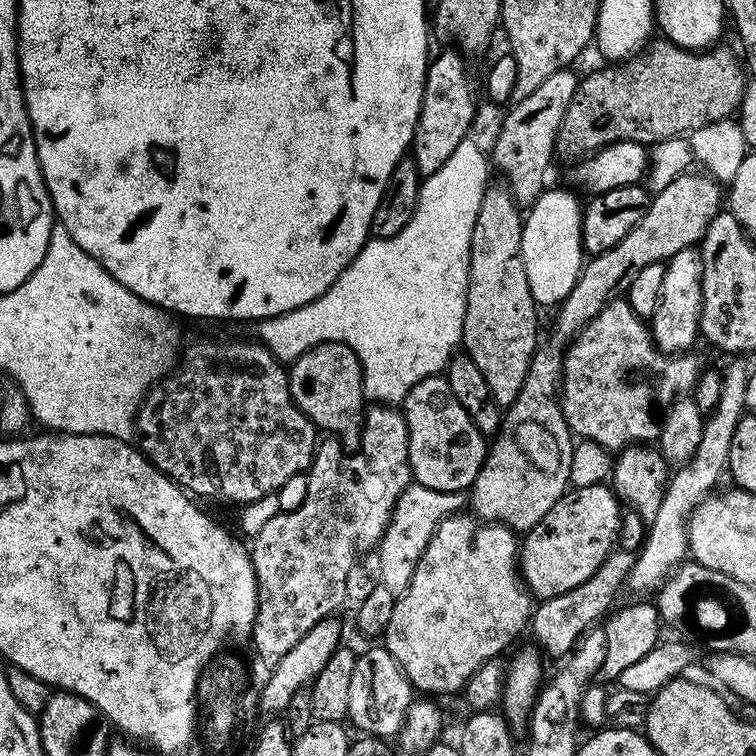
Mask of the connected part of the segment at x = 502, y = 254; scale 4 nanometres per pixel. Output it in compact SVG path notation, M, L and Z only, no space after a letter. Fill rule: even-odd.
M485 187L482 206L478 206L478 218L474 218L474 234L470 234L470 258L468 259L468 293L466 294L466 314L464 315L464 339L462 341L463 351L478 366L482 378L486 378L486 386L490 386L490 394L494 402L501 406L507 406L518 398L518 390L522 390L522 382L526 382L526 374L530 370L530 362L538 347L538 335L536 331L540 328L540 320L536 317L538 305L530 294L530 282L526 282L526 266L522 262L522 230L524 229L524 216L521 205L517 204L515 198L509 194L507 187L500 188Z

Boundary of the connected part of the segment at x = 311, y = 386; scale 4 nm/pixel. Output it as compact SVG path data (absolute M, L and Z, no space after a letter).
M322 342L297 360L287 369L288 385L294 402L312 419L321 433L339 439L345 449L360 447L360 429L366 411L364 371L358 362L358 354L342 342Z

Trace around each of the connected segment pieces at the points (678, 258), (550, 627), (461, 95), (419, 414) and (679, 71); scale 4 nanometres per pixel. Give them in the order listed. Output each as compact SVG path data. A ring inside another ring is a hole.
M695 247L678 250L664 264L662 290L658 290L658 306L650 318L652 340L657 348L669 354L684 354L700 330L700 254Z
M613 550L606 562L602 562L602 566L598 566L598 570L594 570L594 574L586 578L586 582L582 582L582 586L574 586L574 590L566 590L566 594L558 594L558 598L542 600L535 605L530 617L530 632L541 640L541 649L546 654L548 652L552 656L565 657L589 628L603 621L613 611L617 603L616 595L619 594L620 587L625 587L637 557L635 551L620 551Z
M444 50L440 57L433 59L428 66L428 73L424 75L424 93L422 94L422 106L418 114L418 122L414 130L410 155L412 161L418 166L421 177L434 174L434 170L442 170L446 158L454 154L458 142L469 139L472 123L476 120L476 84L464 65L465 57L456 50Z
M443 375L427 376L404 393L402 405L408 427L408 461L415 483L438 491L471 489L484 465L486 438L470 422L470 414L462 410L462 402L454 398Z
M656 38L651 41L643 50L636 53L635 56L623 61L619 66L604 66L601 72L592 72L588 77L581 79L574 90L574 98L570 98L570 106L566 106L566 114L562 118L562 126L556 132L556 151L555 155L560 156L567 162L576 162L586 156L591 156L599 148L604 148L607 144L629 140L638 142L645 146L659 146L665 142L675 141L677 138L687 137L693 132L697 132L702 126L710 126L719 120L727 120L737 115L740 103L744 97L744 85L746 83L746 68L742 63L741 57L736 56L728 48L713 46L707 50L691 52L688 48L678 46L674 42L663 38Z

